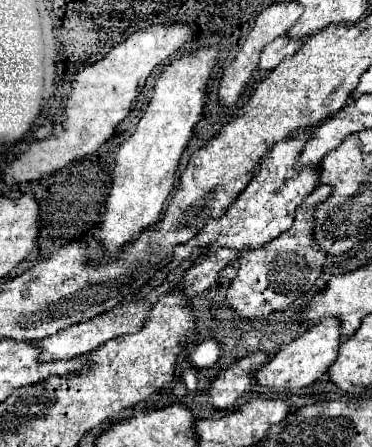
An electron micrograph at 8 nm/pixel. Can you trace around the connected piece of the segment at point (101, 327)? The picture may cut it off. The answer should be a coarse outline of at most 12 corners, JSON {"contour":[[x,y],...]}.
{"contour":[[189,263],[147,297],[123,303],[43,341],[39,359],[73,359],[143,327],[151,305]]}

